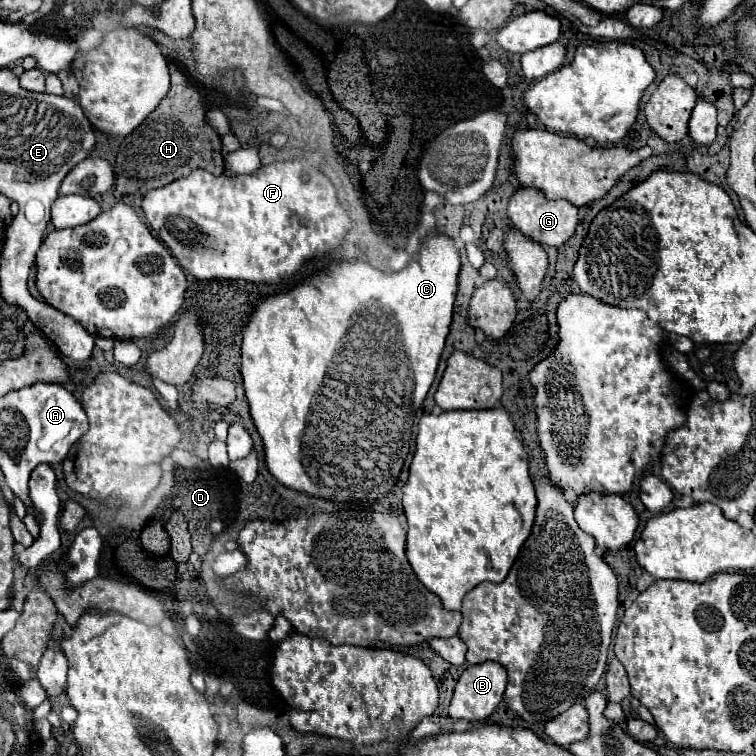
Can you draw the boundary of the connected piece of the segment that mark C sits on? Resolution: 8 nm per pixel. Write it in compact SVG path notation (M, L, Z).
M433 233L423 239L421 249L417 255L413 255L411 263L397 273L381 273L363 261L329 263L325 271L319 271L311 279L293 287L291 291L279 293L275 297L267 297L265 301L257 305L255 315L251 317L243 333L241 375L243 375L243 387L245 387L245 395L249 403L249 413L265 447L265 465L275 481L279 481L287 489L293 489L293 491L299 491L311 497L319 497L319 499L331 499L331 501L371 501L373 495L391 493L391 489L395 487L401 475L403 463L409 455L415 411L419 411L435 379L437 363L445 347L445 337L449 333L453 301L455 301L455 291L457 291L459 265L461 263L459 263L459 255L457 255L453 241L443 233Z

